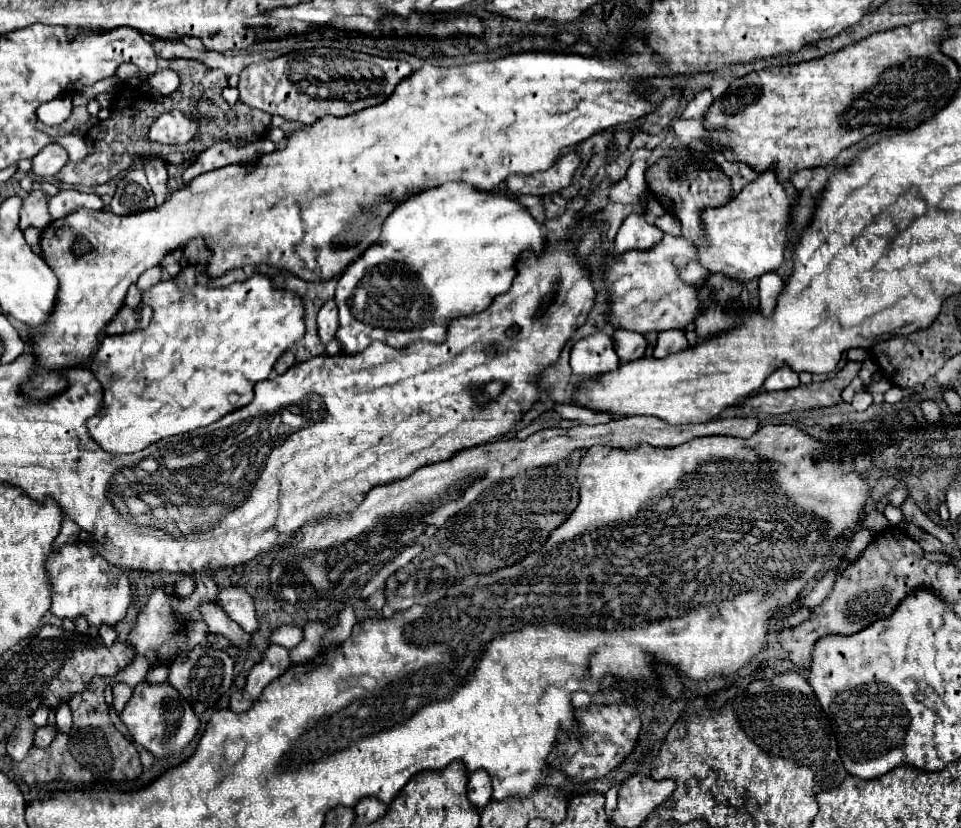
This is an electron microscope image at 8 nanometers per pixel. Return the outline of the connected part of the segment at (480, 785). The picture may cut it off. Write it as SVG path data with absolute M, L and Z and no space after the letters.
M485 771L471 773L469 785L467 785L467 795L469 795L469 801L477 809L483 809L491 801L491 779Z

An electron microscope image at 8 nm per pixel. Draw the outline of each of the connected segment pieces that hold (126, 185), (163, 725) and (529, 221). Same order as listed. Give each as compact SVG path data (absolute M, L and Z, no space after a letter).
M129 171L119 183L109 203L109 211L115 215L135 215L155 207L153 193L143 171Z
M139 683L121 711L121 721L127 725L133 741L157 757L181 751L199 731L199 717L189 707L189 701L185 701L169 683Z
M445 183L433 191L409 197L389 213L377 243L343 271L335 301L353 299L357 285L365 275L371 275L373 267L395 263L395 267L403 267L409 275L415 271L415 279L423 289L455 299L455 317L469 315L473 313L473 303L479 303L479 311L483 311L495 295L509 291L519 255L525 251L539 255L543 247L545 233L541 225L511 197L473 191L467 183Z

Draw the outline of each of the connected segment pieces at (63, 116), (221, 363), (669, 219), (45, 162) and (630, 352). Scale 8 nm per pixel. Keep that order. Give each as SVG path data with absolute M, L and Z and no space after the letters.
M63 95L63 97L57 97L53 101L49 101L49 103L43 103L37 109L37 117L45 125L61 125L71 115L71 109L73 109L71 97Z
M185 267L175 279L169 279L169 281L161 281L157 283L155 287L151 287L149 291L143 293L143 303L155 303L155 313L151 317L151 323L147 329L143 331L131 331L131 333L121 333L121 335L107 335L97 353L93 355L93 365L91 369L95 371L97 379L101 379L103 383L103 409L97 417L91 417L87 427L89 427L89 433L91 437L105 449L105 451L111 451L115 455L121 455L121 453L135 453L135 451L141 451L145 449L147 445L159 441L159 439L165 439L165 437L171 437L171 435L179 435L179 433L189 433L189 431L195 431L199 427L205 427L213 421L217 421L221 415L229 413L229 411L235 411L239 407L245 407L249 401L251 401L251 391L253 391L253 385L255 381L261 381L261 379L267 379L269 373L273 371L273 365L277 363L277 359L291 347L295 345L297 341L303 339L305 335L305 303L303 299L293 293L293 291L287 291L287 289L275 289L273 287L273 279L265 273L259 273L255 271L251 277L247 277L245 281L237 281L229 287L199 287L197 285L197 277L195 277L195 267Z
M671 213L661 215L661 217L655 221L655 225L657 225L661 231L665 231L665 233L671 233L671 235L681 235L679 221L677 221L677 219L675 219Z
M49 143L33 157L31 173L37 177L53 177L67 163L67 159L69 155L59 143Z
M615 329L611 339L613 339L613 347L617 347L621 361L639 359L647 345L641 333L633 333L633 331L625 331L625 329Z

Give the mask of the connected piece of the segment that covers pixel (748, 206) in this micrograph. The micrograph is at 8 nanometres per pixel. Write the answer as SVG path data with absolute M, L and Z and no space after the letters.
M769 169L763 175L759 175L757 181L749 183L737 197L733 197L727 205L721 207L709 207L703 213L705 221L705 235L707 241L697 247L697 261L691 261L679 275L687 283L697 283L705 279L705 275L711 273L725 273L731 279L737 281L751 281L755 277L761 277L769 271L775 271L783 265L783 249L787 247L787 233L791 229L791 211L793 211L793 195L789 191L789 185L777 181L777 175Z

